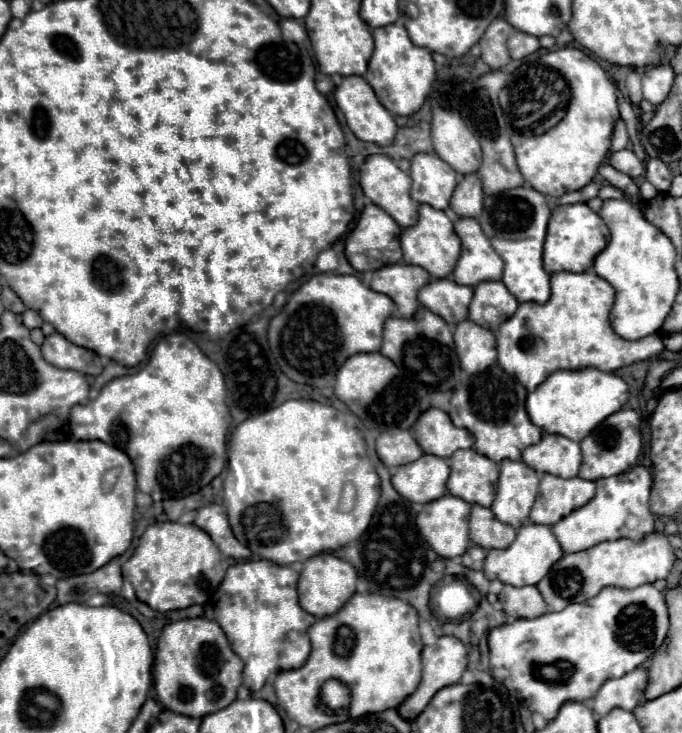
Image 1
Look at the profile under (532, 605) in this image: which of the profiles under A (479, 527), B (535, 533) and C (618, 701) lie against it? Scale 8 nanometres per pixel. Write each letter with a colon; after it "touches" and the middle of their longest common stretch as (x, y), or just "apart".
A: apart
B: touches (518, 586)
C: apart

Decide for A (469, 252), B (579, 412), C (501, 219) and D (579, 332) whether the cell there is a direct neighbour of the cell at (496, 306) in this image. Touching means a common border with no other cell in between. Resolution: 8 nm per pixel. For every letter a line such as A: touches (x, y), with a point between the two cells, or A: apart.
A: touches (487, 281)
B: apart
C: touches (510, 291)
D: touches (507, 318)

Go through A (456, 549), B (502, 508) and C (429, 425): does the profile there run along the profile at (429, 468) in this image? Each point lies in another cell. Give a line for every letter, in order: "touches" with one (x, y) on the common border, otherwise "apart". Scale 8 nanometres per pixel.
A: touches (433, 500)
B: apart
C: touches (436, 455)

